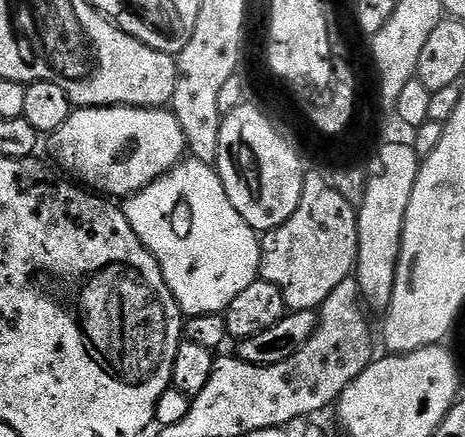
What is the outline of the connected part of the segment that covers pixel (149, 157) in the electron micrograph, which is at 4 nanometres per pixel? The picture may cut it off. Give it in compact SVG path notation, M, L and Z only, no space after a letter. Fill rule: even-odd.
M78 108L71 111L64 126L49 133L48 140L49 159L71 181L110 198L129 198L142 191L187 155L180 124L166 108Z

